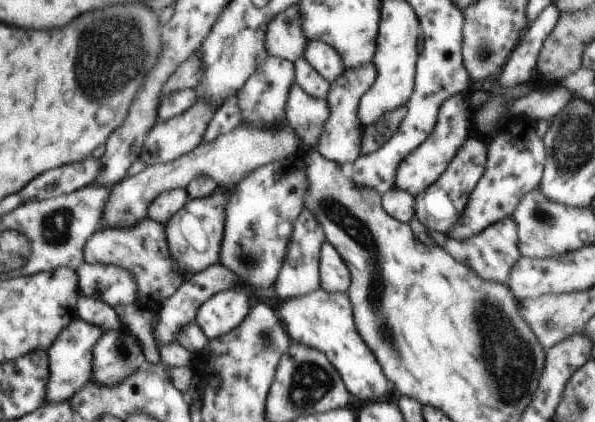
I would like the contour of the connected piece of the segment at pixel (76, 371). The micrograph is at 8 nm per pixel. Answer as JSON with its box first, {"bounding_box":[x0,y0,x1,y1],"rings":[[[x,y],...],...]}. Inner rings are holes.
{"bounding_box":[45,315,103,403],"rings":[[[74,315],[65,322],[63,329],[56,337],[56,344],[52,344],[48,350],[52,374],[48,376],[45,386],[46,402],[63,403],[84,388],[84,384],[90,380],[92,374],[94,345],[103,334],[101,328]]]}

